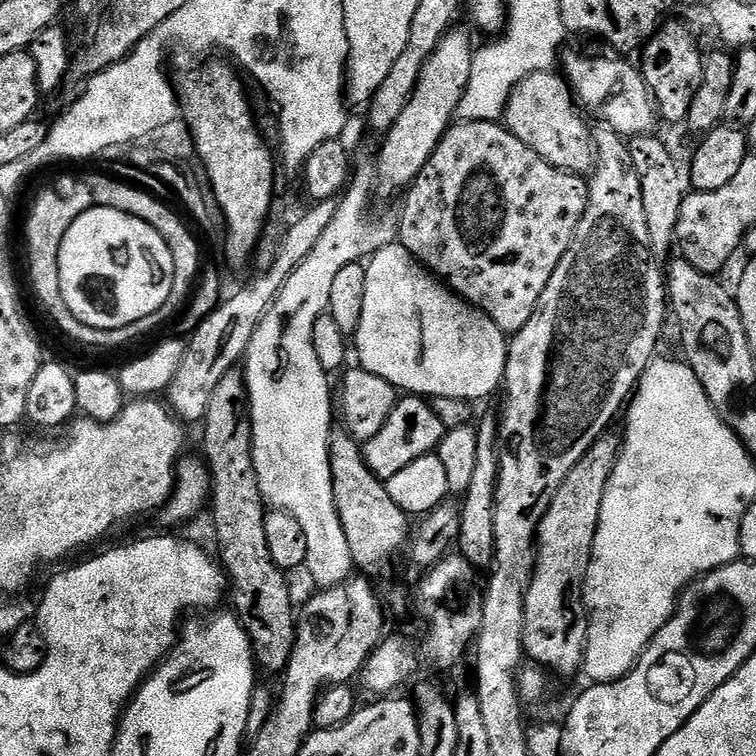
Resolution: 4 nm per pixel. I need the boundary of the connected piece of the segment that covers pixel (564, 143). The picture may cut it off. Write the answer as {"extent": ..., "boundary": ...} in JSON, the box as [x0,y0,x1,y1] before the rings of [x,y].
{"extent":[502,72,594,174],"boundary":[[[535,72],[512,89],[508,105],[504,107],[502,123],[514,138],[526,142],[550,166],[561,168],[564,172],[584,174],[593,167],[594,145],[593,129],[584,125],[585,117],[574,99],[563,75],[551,72]]]}

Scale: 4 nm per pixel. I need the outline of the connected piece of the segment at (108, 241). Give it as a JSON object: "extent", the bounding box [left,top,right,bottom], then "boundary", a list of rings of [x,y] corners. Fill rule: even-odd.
{"extent":[58,206,176,330],"boundary":[[[95,206],[66,231],[58,271],[62,295],[74,317],[98,330],[125,328],[154,314],[176,284],[174,258],[153,228],[130,214]]]}

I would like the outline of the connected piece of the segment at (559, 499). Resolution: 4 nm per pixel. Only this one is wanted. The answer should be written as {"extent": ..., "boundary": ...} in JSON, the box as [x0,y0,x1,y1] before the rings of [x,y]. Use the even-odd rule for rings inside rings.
{"extent":[524,434,622,676],"boundary":[[[605,434],[592,443],[590,450],[586,450],[586,454],[582,454],[582,458],[574,466],[574,470],[570,470],[570,474],[566,474],[566,482],[562,482],[562,486],[558,486],[558,494],[554,494],[554,502],[550,502],[550,510],[546,510],[546,514],[542,518],[542,522],[536,531],[536,564],[532,570],[532,581],[528,587],[526,594],[526,618],[524,619],[524,650],[529,661],[535,662],[537,665],[543,666],[549,673],[557,672],[560,676],[572,676],[575,672],[579,673],[584,666],[584,651],[588,645],[588,609],[584,606],[584,583],[586,582],[586,574],[590,566],[590,558],[594,550],[594,538],[598,530],[598,522],[600,521],[600,511],[602,510],[602,498],[606,494],[606,486],[610,474],[616,465],[616,459],[620,457],[620,446],[622,443],[619,435]]]}

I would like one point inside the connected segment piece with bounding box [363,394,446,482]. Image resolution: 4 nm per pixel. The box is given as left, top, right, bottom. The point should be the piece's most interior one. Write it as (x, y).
(413, 430)

